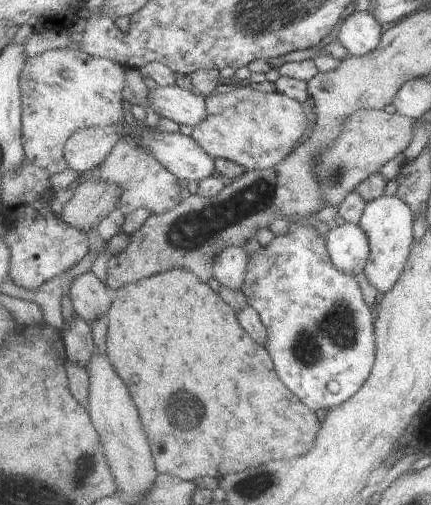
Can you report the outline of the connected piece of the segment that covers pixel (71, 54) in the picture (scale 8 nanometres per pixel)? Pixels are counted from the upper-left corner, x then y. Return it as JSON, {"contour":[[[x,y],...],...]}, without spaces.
{"contour":[[[75,46],[66,49],[52,49],[26,59],[21,74],[23,91],[23,140],[25,158],[42,170],[48,170],[52,177],[68,170],[65,159],[66,142],[72,134],[84,128],[106,128],[124,119],[127,104],[122,99],[126,84],[125,66],[109,58],[94,56]]]}

